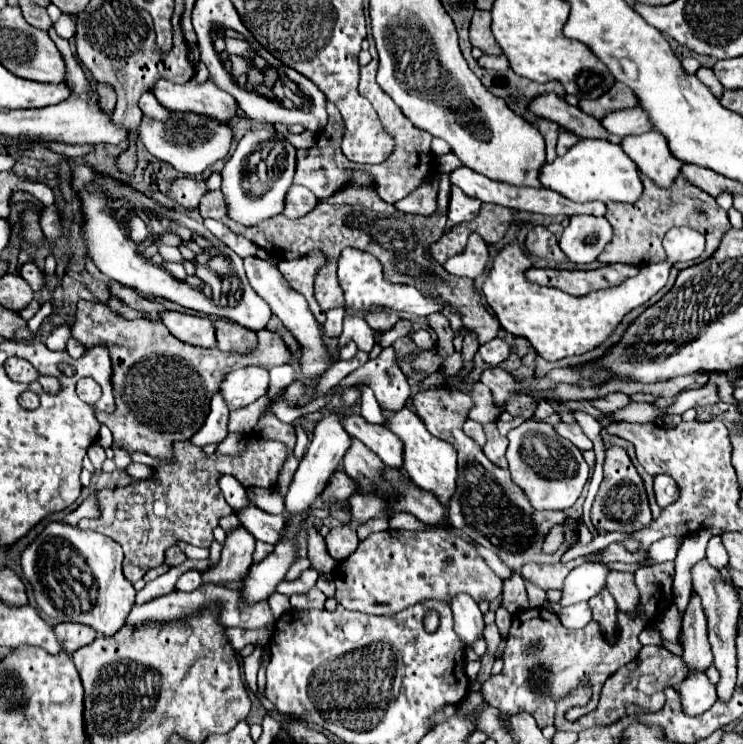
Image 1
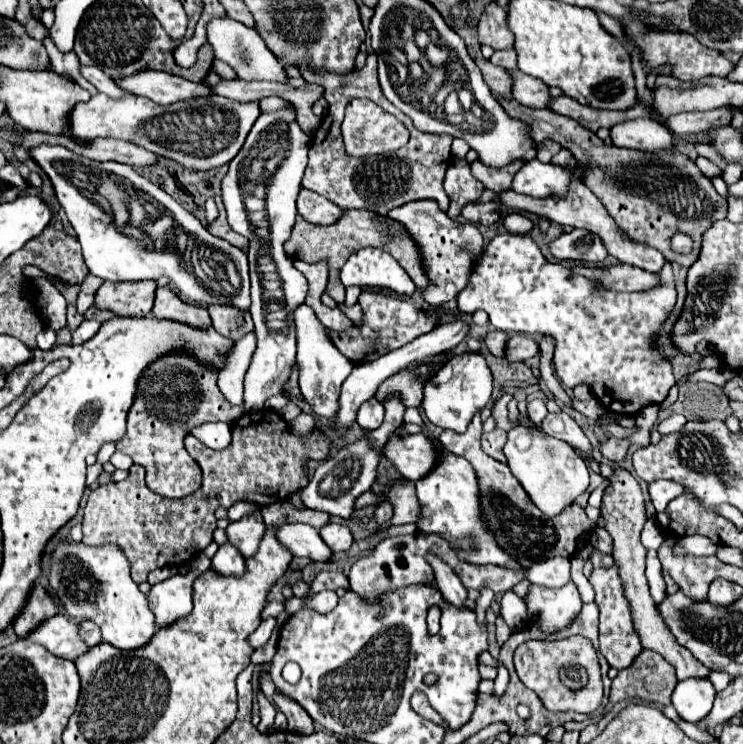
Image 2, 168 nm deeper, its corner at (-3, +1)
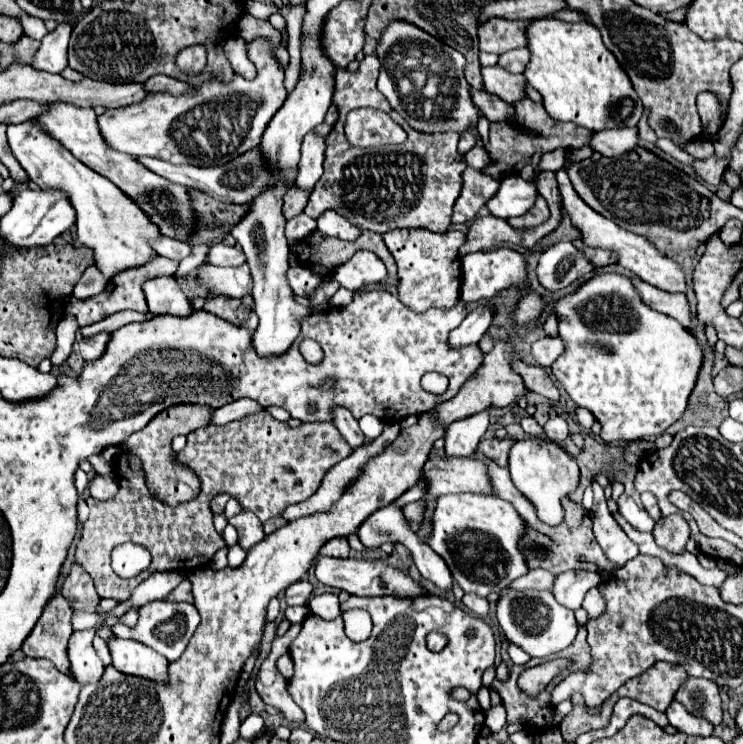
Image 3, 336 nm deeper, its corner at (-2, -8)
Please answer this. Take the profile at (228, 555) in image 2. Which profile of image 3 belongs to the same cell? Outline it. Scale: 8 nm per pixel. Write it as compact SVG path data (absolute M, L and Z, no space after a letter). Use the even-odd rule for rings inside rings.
M238 544L236 546L230 546L227 554L228 566L234 568L240 566L244 562L246 555L247 551L242 550Z

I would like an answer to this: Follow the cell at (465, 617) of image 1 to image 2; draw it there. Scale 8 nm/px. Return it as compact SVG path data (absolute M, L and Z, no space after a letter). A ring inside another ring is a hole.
M427 553L425 559L429 559L429 565L433 569L433 575L435 575L439 591L447 597L447 601L451 605L463 607L463 601L467 599L467 593L465 593L465 587L463 587L461 579L457 577L457 573L439 555Z

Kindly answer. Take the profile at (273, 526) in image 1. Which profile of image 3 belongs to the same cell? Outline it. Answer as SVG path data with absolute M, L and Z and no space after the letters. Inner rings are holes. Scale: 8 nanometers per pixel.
M316 554L314 566L316 566L316 578L322 584L346 590L354 596L422 596L426 594L426 590L420 588L420 584L416 584L406 572L394 570L382 562L368 562L368 560L356 560L356 558L342 560L342 558Z

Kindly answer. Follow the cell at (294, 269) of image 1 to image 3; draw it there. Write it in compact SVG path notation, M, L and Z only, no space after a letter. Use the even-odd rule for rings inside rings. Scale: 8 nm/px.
M294 266L288 270L288 282L296 292L296 296L302 296L302 298L310 298L320 284L320 280L312 276L308 268L302 268L302 266Z

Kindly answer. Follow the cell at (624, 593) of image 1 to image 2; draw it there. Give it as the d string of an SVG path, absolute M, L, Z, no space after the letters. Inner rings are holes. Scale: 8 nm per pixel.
M615 469L615 475L611 477L611 487L603 495L601 513L605 517L605 529L613 537L613 557L615 557L615 563L619 565L621 579L625 583L625 597L631 603L633 621L635 621L637 633L641 635L643 647L645 649L653 649L659 655L663 655L677 669L677 679L679 681L685 681L689 677L707 679L711 671L703 663L693 659L693 655L689 655L689 651L685 651L685 647L677 645L677 641L669 635L661 615L657 615L655 601L649 595L649 585L647 585L647 579L645 579L645 547L639 541L641 529L643 529L643 525L647 521L647 515L645 515L641 487L639 487L639 483L635 481L635 477L629 471Z

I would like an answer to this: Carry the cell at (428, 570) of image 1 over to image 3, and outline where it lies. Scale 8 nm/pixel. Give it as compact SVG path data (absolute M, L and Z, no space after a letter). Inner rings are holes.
M530 570L528 574L520 576L520 580L514 580L508 588L520 588L520 590L550 590L552 588L554 574L546 570Z

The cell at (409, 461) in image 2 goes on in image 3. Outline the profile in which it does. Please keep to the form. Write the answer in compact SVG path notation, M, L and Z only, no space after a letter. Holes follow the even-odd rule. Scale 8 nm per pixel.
M432 456L424 464L420 482L428 484L426 494L430 498L456 492L484 492L484 494L492 492L486 468L476 458Z

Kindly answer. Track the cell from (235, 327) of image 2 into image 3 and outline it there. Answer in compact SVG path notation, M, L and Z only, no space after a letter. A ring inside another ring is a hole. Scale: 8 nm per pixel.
M216 296L216 298L208 298L204 302L204 310L220 316L222 320L228 320L230 324L236 324L240 328L248 328L248 330L256 330L258 326L258 316L252 310L254 308L254 300L252 296L244 296L244 298L228 298L228 296Z

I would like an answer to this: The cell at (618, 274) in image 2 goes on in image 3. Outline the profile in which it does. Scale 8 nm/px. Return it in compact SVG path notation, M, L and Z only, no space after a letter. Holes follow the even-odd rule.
M632 278L632 284L640 298L656 312L668 314L676 318L684 328L690 326L690 310L688 310L688 300L684 294L670 294L670 292L660 292L660 288L652 288L644 284L640 278Z

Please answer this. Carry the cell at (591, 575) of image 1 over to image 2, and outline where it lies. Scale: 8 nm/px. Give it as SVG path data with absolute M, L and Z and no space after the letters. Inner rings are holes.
M573 581L561 589L531 585L523 601L527 605L527 619L537 623L545 635L567 629L581 611L579 591Z

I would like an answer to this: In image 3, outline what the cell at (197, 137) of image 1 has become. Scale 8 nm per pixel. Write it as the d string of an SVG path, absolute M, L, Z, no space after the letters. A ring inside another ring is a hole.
M254 40L248 44L248 56L258 68L254 80L244 80L236 74L230 84L206 82L198 86L196 96L174 98L164 92L152 94L134 106L106 108L106 112L98 116L104 142L118 152L160 158L170 164L220 166L234 160L234 156L242 156L258 146L268 120L286 100L284 70L278 68L270 44L266 40Z

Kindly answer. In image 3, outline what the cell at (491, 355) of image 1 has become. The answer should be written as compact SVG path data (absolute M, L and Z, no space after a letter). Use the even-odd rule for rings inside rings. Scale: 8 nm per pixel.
M542 338L532 344L532 356L538 366L548 368L564 352L564 342L560 338Z

